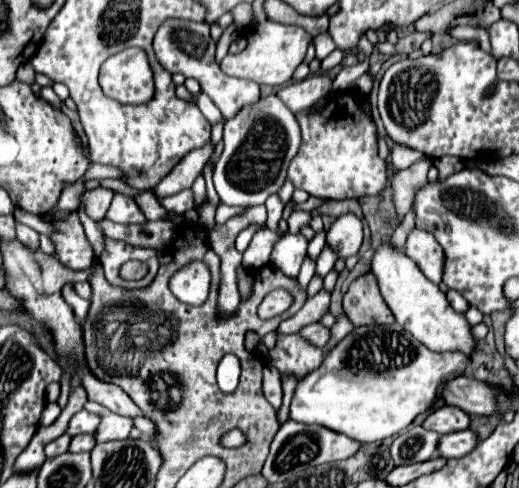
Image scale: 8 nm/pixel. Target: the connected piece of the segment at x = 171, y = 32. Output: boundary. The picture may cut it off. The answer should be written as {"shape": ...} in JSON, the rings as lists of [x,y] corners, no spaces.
{"shape":[[[178,18],[164,20],[154,36],[154,52],[158,62],[168,72],[182,72],[186,78],[190,76],[196,78],[202,86],[202,92],[212,98],[212,102],[222,110],[226,120],[234,118],[244,106],[256,104],[260,100],[260,86],[256,82],[232,78],[232,84],[228,84],[228,76],[220,72],[220,66],[214,60],[216,42],[210,38],[206,22],[192,22],[192,20],[178,20]]]}

